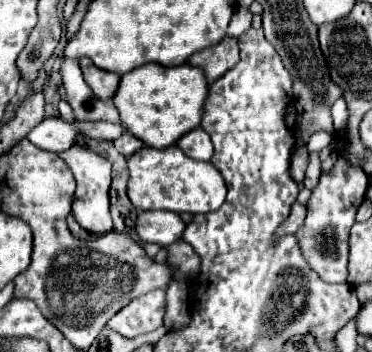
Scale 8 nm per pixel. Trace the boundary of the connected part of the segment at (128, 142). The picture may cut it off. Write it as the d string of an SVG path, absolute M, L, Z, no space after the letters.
M124 132L120 138L114 140L114 146L116 146L116 150L118 150L120 154L132 156L136 150L142 148L142 140L136 138L136 136L132 136L130 132Z

